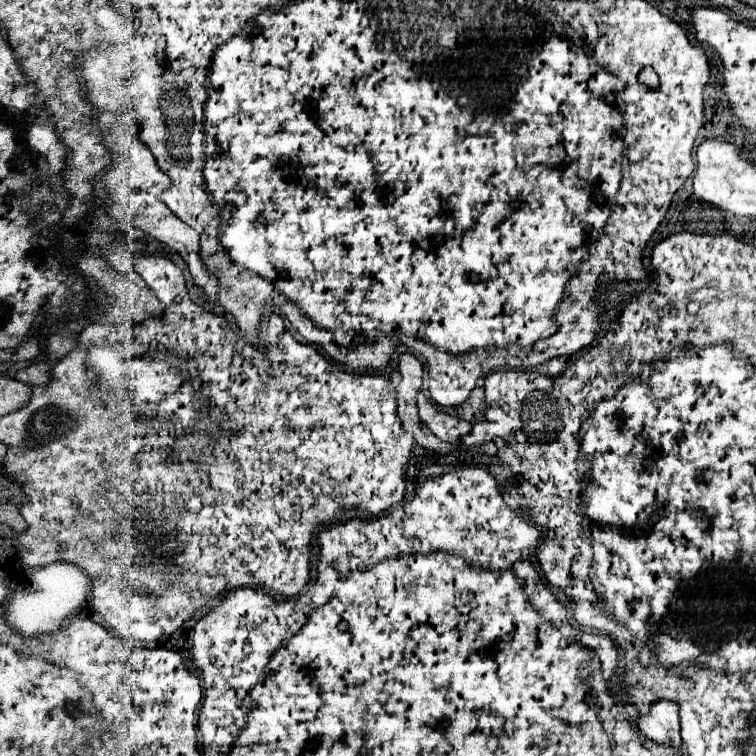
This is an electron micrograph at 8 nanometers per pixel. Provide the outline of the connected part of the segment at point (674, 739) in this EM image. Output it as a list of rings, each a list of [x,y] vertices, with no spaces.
[[[657,700],[647,714],[639,714],[639,730],[659,744],[681,744],[679,736],[679,706],[671,700]]]

